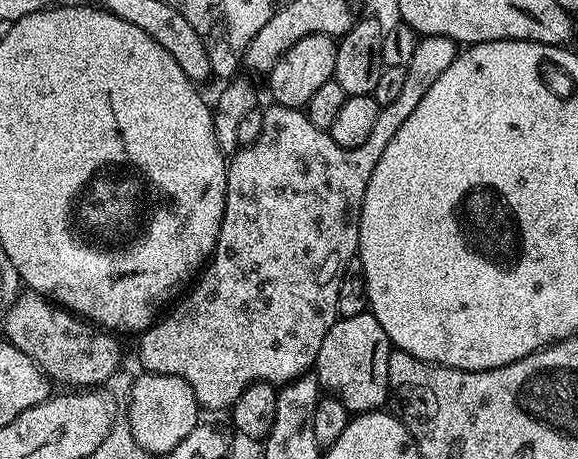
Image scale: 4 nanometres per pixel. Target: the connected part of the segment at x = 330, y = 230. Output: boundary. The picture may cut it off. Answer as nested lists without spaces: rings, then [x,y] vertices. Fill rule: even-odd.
[[[421,36],[416,41],[417,47],[410,52],[409,62],[404,63],[407,76],[403,88],[399,92],[399,97],[391,104],[382,106],[379,112],[379,120],[375,120],[375,128],[371,131],[371,137],[368,138],[367,144],[359,144],[359,148],[345,150],[339,144],[335,144],[335,140],[331,140],[331,136],[326,131],[317,130],[315,124],[311,124],[311,120],[306,116],[304,109],[296,110],[276,104],[269,104],[269,107],[264,107],[263,132],[259,132],[259,140],[255,140],[255,144],[250,146],[240,147],[237,153],[232,155],[225,171],[225,207],[219,228],[219,240],[213,249],[213,257],[204,267],[203,276],[196,279],[192,289],[168,313],[158,317],[157,321],[140,335],[141,343],[137,346],[137,354],[141,357],[142,364],[145,365],[142,367],[148,373],[170,374],[187,380],[187,384],[191,384],[198,403],[202,407],[221,408],[225,406],[225,408],[229,408],[244,392],[245,387],[251,385],[252,382],[260,380],[284,384],[300,377],[316,363],[319,348],[323,345],[323,336],[327,336],[327,332],[331,332],[331,328],[339,317],[337,313],[339,280],[349,263],[354,261],[359,254],[357,245],[359,244],[359,228],[361,227],[361,205],[363,204],[363,196],[367,192],[367,184],[371,180],[371,172],[375,172],[375,164],[379,164],[379,156],[383,156],[387,144],[391,144],[391,140],[395,137],[395,132],[399,132],[399,128],[406,122],[407,116],[411,116],[411,112],[415,112],[419,100],[423,100],[423,96],[427,96],[431,84],[435,84],[435,80],[439,80],[439,76],[443,76],[443,72],[447,72],[451,60],[455,60],[459,53],[458,43],[453,42],[447,36]]]

